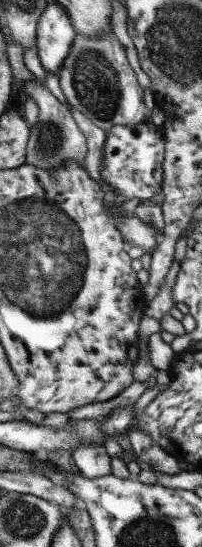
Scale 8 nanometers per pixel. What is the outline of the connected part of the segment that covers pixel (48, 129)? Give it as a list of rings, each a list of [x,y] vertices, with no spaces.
[[[36,76],[24,80],[18,92],[24,92],[26,97],[33,100],[33,103],[39,107],[39,123],[34,127],[30,127],[25,163],[46,170],[58,168],[62,162],[68,162],[68,160],[76,160],[76,162],[80,162],[82,166],[85,166],[86,152],[88,152],[86,137],[80,131],[80,127],[78,127],[66,104],[60,103]]]

